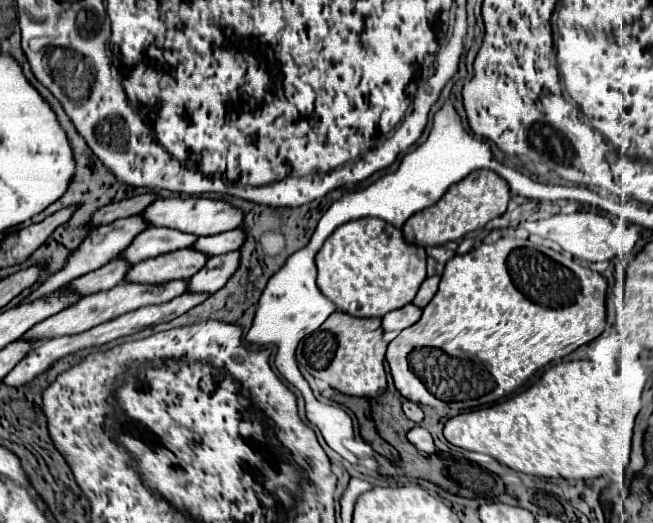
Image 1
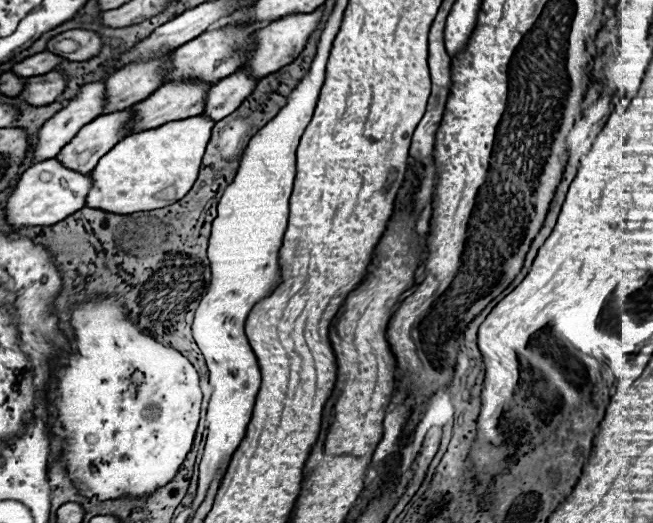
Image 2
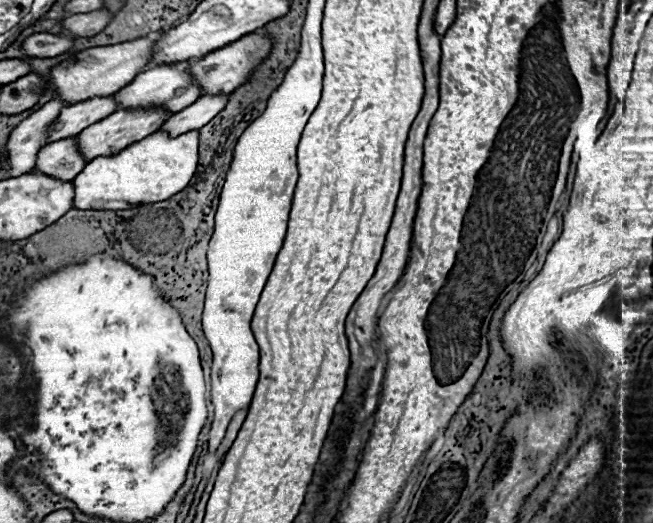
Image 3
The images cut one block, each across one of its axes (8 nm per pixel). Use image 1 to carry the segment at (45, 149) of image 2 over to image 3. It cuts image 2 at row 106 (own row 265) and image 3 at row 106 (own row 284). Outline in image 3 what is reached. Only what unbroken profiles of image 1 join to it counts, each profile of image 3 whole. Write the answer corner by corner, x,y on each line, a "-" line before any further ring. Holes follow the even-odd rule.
50,100
22,120
8,136
6,142
6,176
18,176
30,172
36,164
38,150
46,146
46,128
60,114
66,104
62,100

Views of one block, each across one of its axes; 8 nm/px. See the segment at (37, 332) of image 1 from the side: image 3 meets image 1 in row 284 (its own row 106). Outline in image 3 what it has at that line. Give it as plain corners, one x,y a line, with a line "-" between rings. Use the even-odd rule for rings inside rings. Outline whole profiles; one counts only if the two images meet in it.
190,58
186,62
176,64
160,64
152,66
146,72
138,74
134,82
126,84
122,90
114,94
114,100
118,102
118,110
134,110
134,108
146,108
146,106
164,106
166,112
174,114
186,106
190,106
194,100
200,98
200,86
186,74
186,64
194,62
196,58

